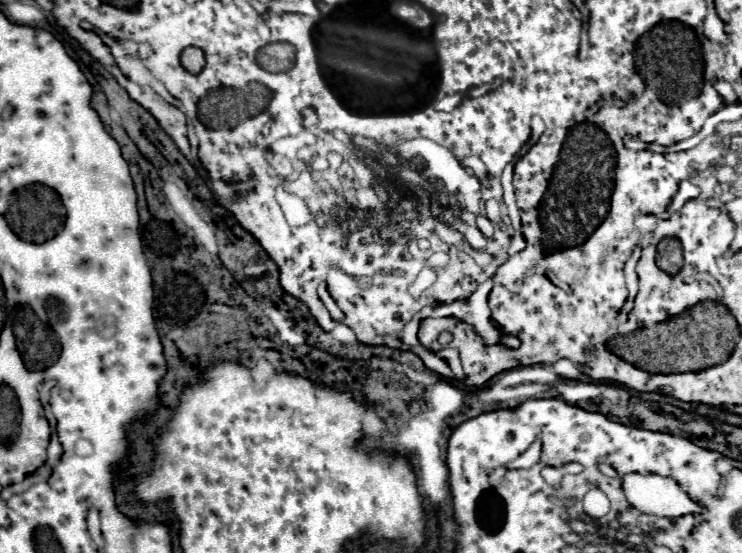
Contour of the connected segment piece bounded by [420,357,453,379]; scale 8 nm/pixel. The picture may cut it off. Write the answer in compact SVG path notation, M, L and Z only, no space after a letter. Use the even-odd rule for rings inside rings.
M439 357L433 358L420 358L424 363L425 367L428 370L431 370L437 373L439 376L444 377L445 379L452 379L453 373L450 370L448 364L445 360L440 359ZM429 360L429 361L428 361Z

